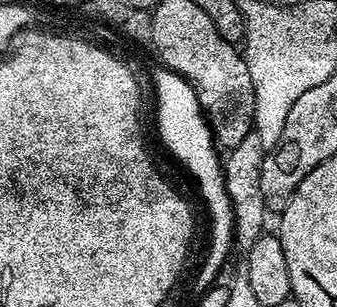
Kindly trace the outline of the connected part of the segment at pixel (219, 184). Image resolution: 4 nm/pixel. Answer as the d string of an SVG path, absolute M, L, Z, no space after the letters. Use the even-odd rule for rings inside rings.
M169 69L161 70L154 75L154 91L158 94L158 135L162 138L163 145L170 150L171 157L194 178L194 183L210 210L210 252L198 271L200 288L206 289L218 279L218 270L221 269L226 254L232 251L234 210L228 197L224 167L220 155L217 155L219 152L216 150L214 136L210 133L210 124L206 121L196 93L190 88L190 82L182 76Z

